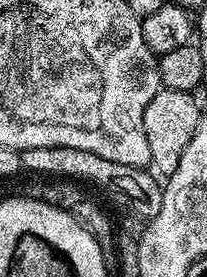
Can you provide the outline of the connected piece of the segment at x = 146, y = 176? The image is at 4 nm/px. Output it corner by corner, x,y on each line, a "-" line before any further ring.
44,147
43,149
21,150
23,170
31,169
34,173
51,173
54,177
75,177
78,181
99,181
106,185
109,181
115,181
128,196
134,200
134,209
138,213
153,214
162,199
162,189
159,178
153,172
142,167
121,165
100,155
94,155
92,151
80,151
79,149
57,149
56,147

